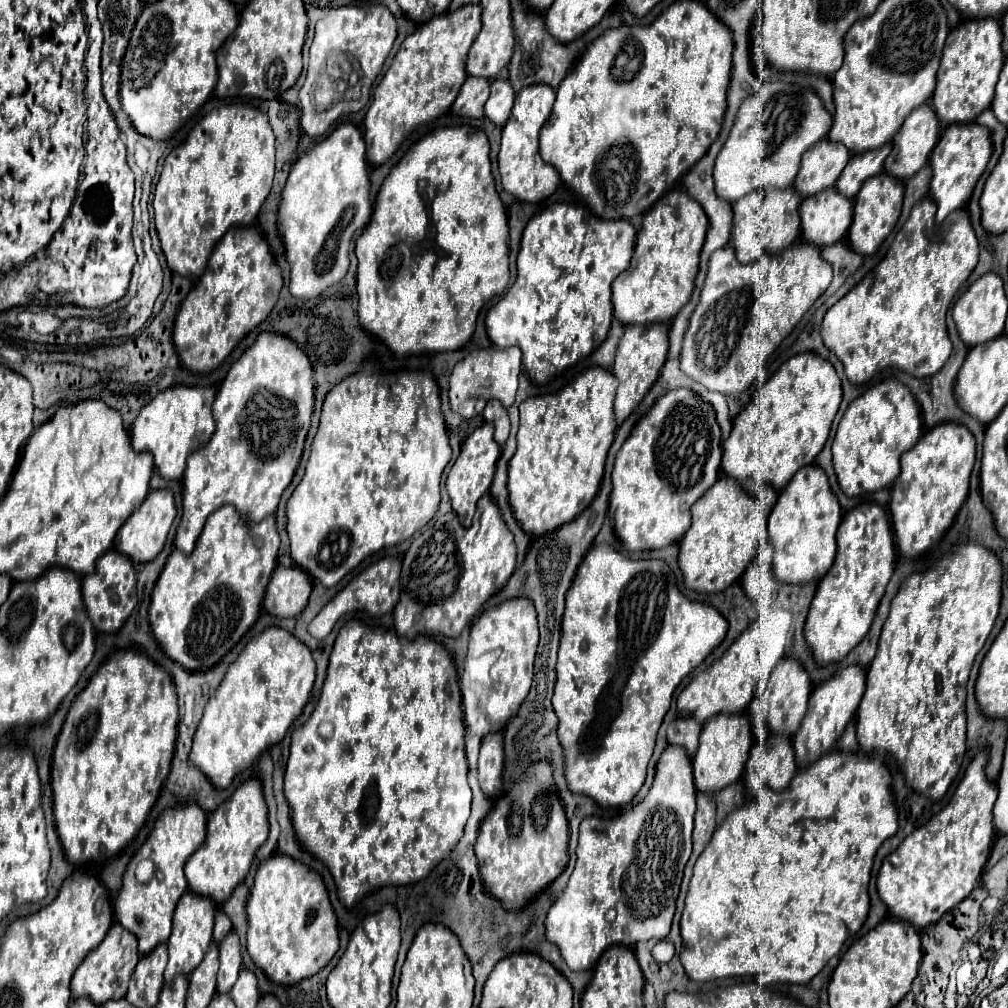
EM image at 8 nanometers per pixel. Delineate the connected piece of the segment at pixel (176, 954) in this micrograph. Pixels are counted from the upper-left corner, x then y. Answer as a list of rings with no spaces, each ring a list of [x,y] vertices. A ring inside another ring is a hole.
[[[189,891],[181,897],[181,901],[177,903],[175,915],[173,915],[173,931],[171,931],[171,937],[167,941],[169,963],[165,967],[165,983],[171,983],[177,975],[189,975],[201,963],[201,959],[211,943],[213,917],[215,917],[213,901],[205,899],[203,895],[193,895]]]

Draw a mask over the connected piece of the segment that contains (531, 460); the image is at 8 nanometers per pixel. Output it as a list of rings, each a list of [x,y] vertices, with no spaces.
[[[593,367],[579,375],[561,391],[549,395],[537,395],[521,403],[521,425],[517,433],[517,451],[509,463],[509,503],[515,519],[529,535],[543,535],[557,529],[563,523],[575,519],[597,495],[605,469],[607,451],[613,443],[617,419],[613,415],[613,401],[617,391],[617,379],[601,367]]]

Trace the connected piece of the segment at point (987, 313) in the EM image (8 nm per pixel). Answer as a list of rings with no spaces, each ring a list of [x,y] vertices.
[[[985,273],[979,277],[955,303],[953,321],[959,325],[959,337],[967,347],[975,347],[989,339],[995,339],[1003,333],[1007,317],[1007,297],[1003,291],[1003,281],[995,273]]]

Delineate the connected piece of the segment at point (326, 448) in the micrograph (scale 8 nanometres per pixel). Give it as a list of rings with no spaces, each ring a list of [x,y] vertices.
[[[365,359],[359,367],[359,371],[355,371],[353,375],[345,377],[341,383],[337,383],[329,395],[325,397],[323,403],[323,411],[321,411],[321,423],[317,429],[317,435],[313,439],[313,447],[311,447],[311,457],[305,469],[305,475],[301,479],[301,483],[295,487],[291,499],[287,501],[287,533],[289,533],[289,541],[291,541],[291,557],[295,561],[295,565],[303,567],[313,579],[317,579],[321,585],[325,587],[333,587],[337,585],[353,567],[357,567],[367,555],[385,549],[385,547],[393,547],[405,539],[409,539],[413,533],[417,533],[437,511],[439,507],[439,481],[441,481],[441,473],[447,467],[451,459],[451,445],[449,445],[449,437],[447,437],[447,425],[445,419],[441,419],[441,399],[439,399],[439,387],[435,383],[435,379],[431,375],[391,375],[385,373],[375,359]]]

